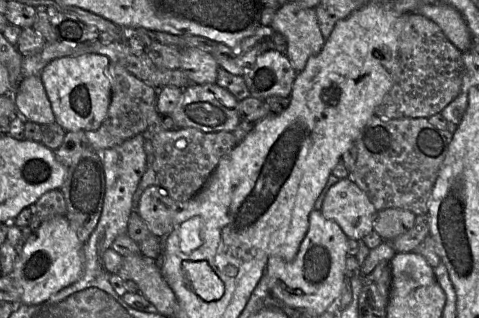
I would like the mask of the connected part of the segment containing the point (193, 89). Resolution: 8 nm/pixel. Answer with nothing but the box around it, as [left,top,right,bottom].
[171,83,242,132]

